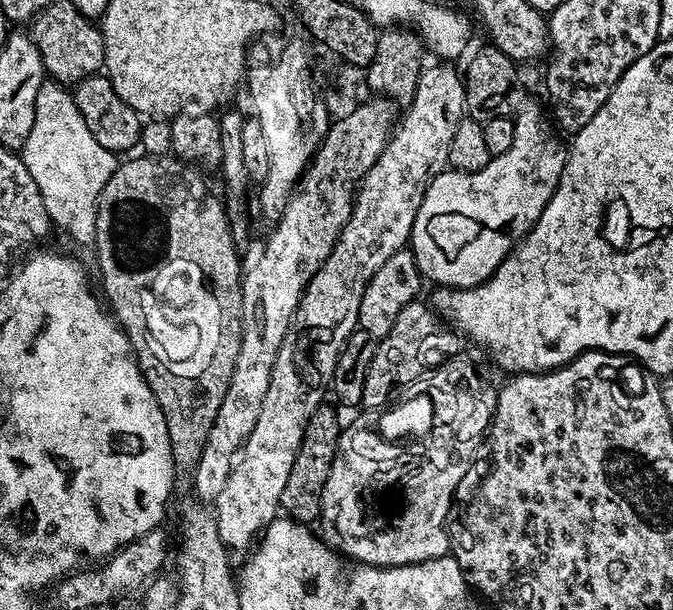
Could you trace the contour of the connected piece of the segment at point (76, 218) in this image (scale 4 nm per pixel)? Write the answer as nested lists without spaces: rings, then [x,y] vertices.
[[[45,79],[34,102],[34,126],[26,138],[22,159],[30,178],[38,182],[38,190],[46,202],[48,217],[57,229],[69,232],[80,244],[91,245],[95,234],[96,207],[106,182],[114,174],[117,153],[106,150],[86,126],[86,118],[78,110],[73,93],[55,80]]]

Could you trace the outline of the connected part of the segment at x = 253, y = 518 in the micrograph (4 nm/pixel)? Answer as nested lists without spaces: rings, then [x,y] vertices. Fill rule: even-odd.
[[[436,62],[433,68],[432,65],[425,67],[418,78],[418,90],[414,90],[414,98],[407,101],[405,108],[408,109],[402,112],[392,135],[388,138],[388,144],[382,154],[378,154],[378,162],[374,162],[374,166],[370,166],[370,170],[366,170],[366,174],[360,179],[352,202],[352,213],[330,258],[326,258],[318,274],[310,278],[300,304],[292,315],[292,327],[278,350],[278,358],[274,358],[274,370],[270,374],[270,386],[266,390],[262,410],[258,413],[258,422],[254,422],[250,438],[246,438],[233,460],[230,478],[226,478],[226,486],[214,502],[220,541],[224,543],[225,549],[233,553],[247,553],[264,529],[277,519],[282,490],[286,486],[286,478],[290,478],[290,466],[294,466],[294,458],[298,454],[298,446],[302,446],[302,438],[310,418],[322,404],[316,391],[329,387],[334,366],[338,362],[338,354],[352,332],[358,328],[363,291],[370,283],[371,276],[380,267],[386,266],[386,260],[396,251],[404,250],[411,241],[412,227],[418,218],[431,180],[448,168],[450,142],[454,142],[454,130],[458,130],[458,122],[466,118],[464,78],[459,71],[455,72],[452,68],[455,67],[448,62]]]

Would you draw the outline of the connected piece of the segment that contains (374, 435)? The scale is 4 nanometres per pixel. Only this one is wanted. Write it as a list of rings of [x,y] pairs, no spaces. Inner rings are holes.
[[[345,427],[340,433],[338,442],[336,443],[336,457],[330,466],[330,474],[326,478],[326,482],[322,486],[322,494],[320,495],[320,515],[318,517],[319,531],[321,533],[328,532],[333,528],[336,536],[340,539],[339,547],[342,549],[343,555],[349,561],[357,564],[373,564],[379,568],[389,568],[390,566],[406,566],[407,564],[417,564],[418,562],[426,562],[433,560],[439,556],[449,555],[448,546],[448,525],[450,523],[450,515],[448,511],[452,508],[452,503],[457,499],[457,489],[451,492],[436,492],[436,486],[442,478],[442,466],[439,464],[428,464],[425,460],[421,460],[415,451],[403,452],[399,443],[391,440],[384,440],[377,432],[375,427],[370,428],[348,428]]]

